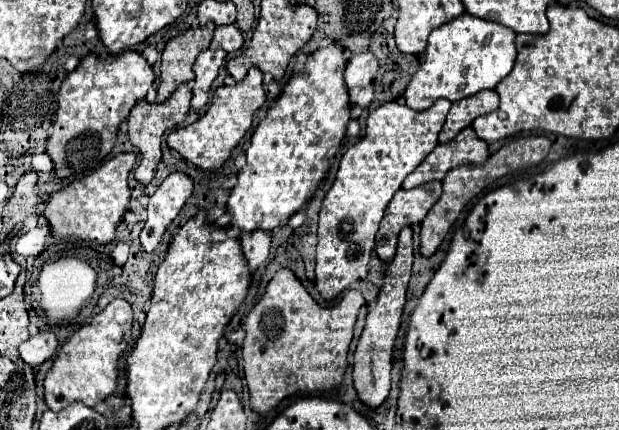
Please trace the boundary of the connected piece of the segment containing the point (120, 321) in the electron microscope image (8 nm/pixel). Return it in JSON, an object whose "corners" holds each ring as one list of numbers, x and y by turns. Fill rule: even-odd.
{"corners":[[112,300,94,316,92,324,82,326,68,338,68,342,58,350,58,356,44,380,46,404,52,412,64,410,72,402,84,402,94,408,98,402,114,394,118,384,118,358,132,338,132,320,130,304,126,300]]}

